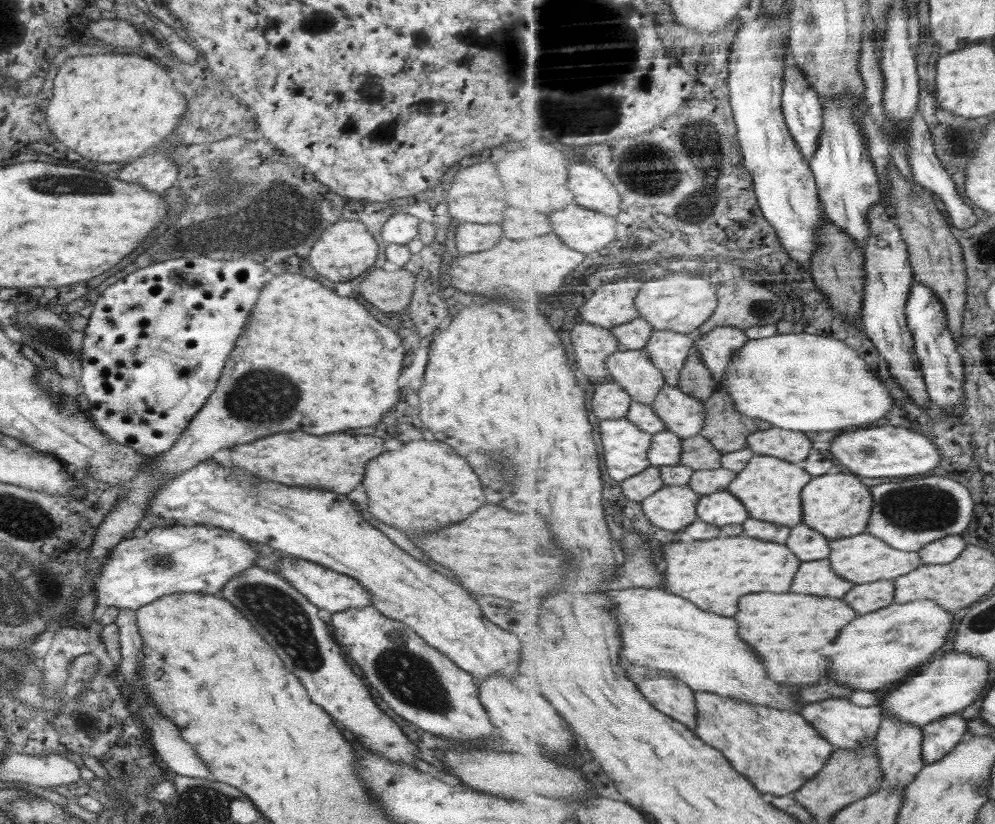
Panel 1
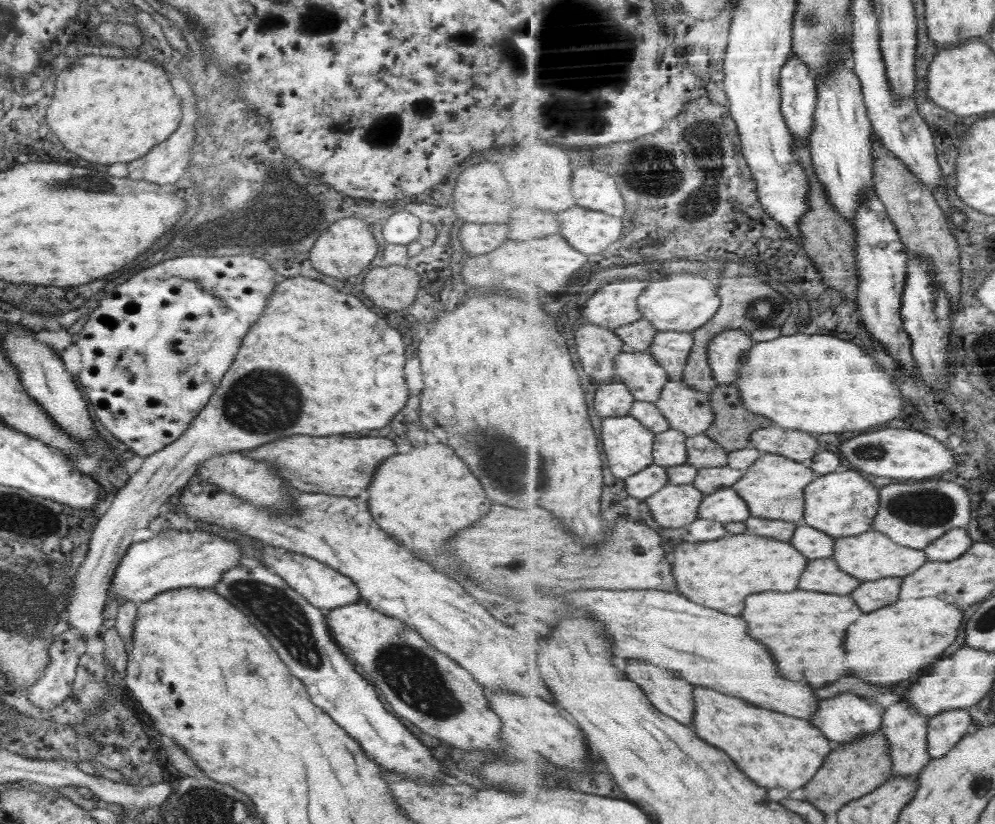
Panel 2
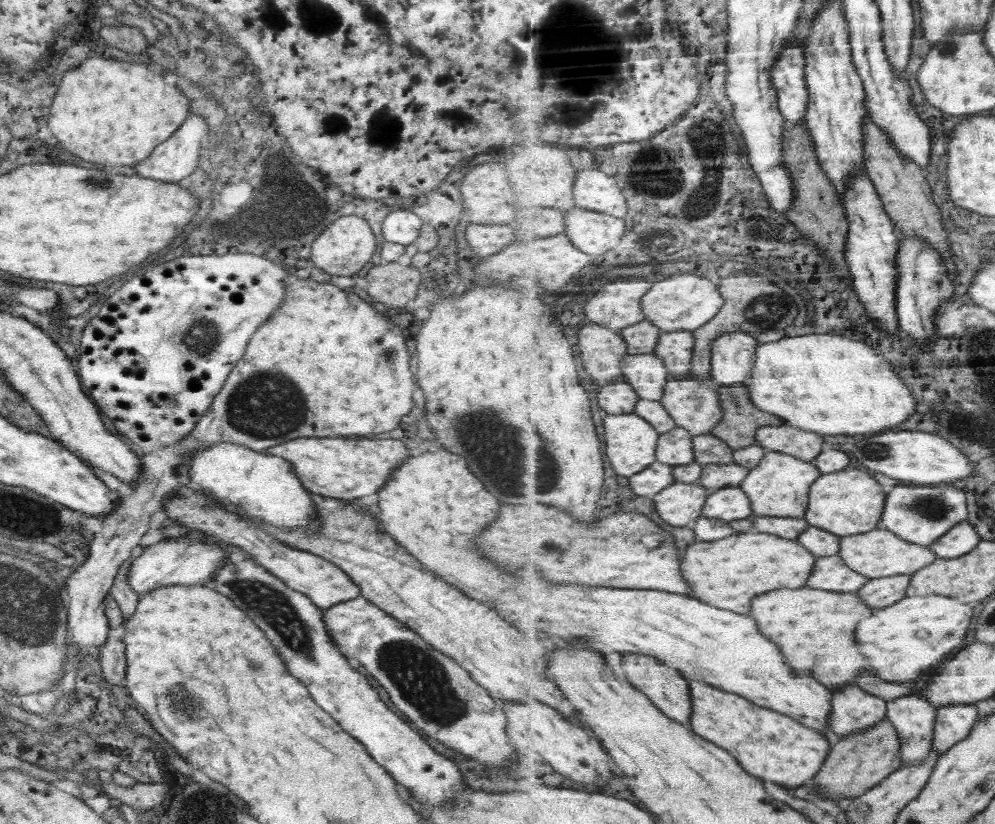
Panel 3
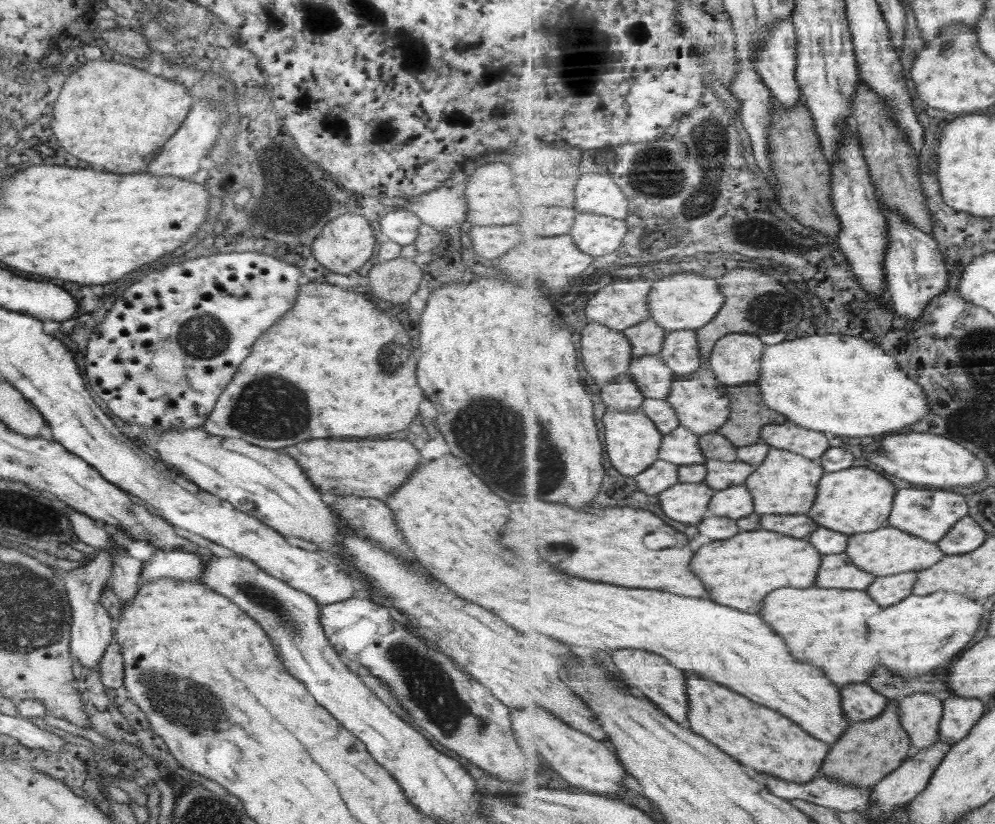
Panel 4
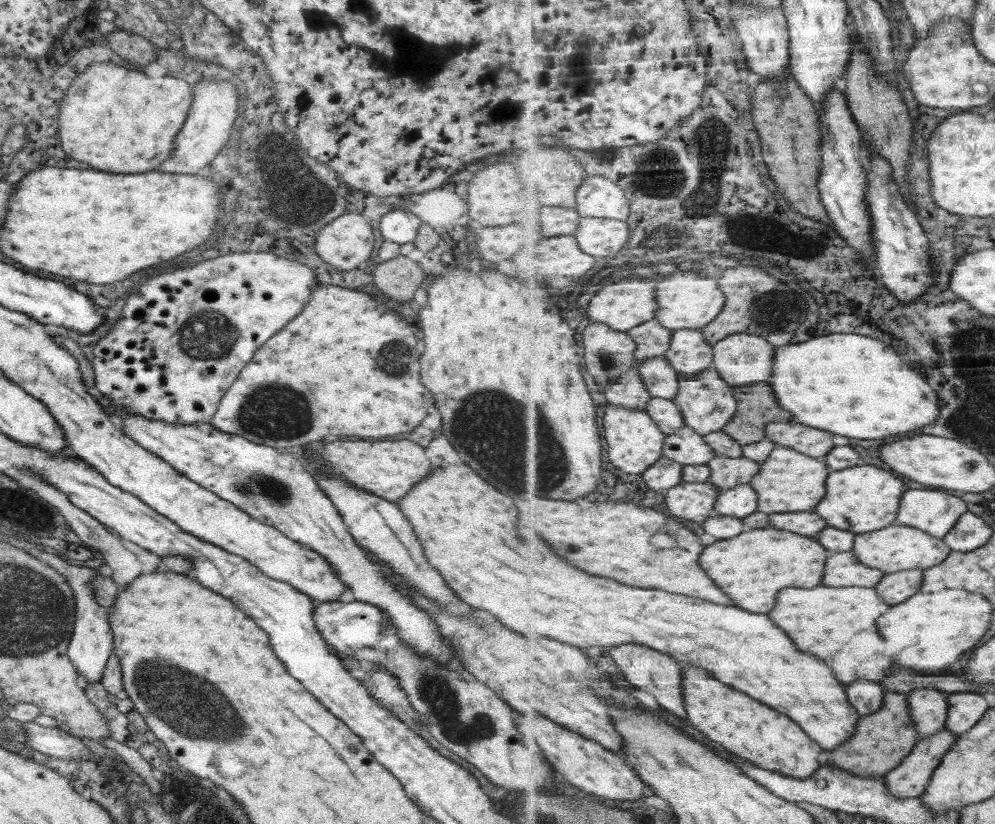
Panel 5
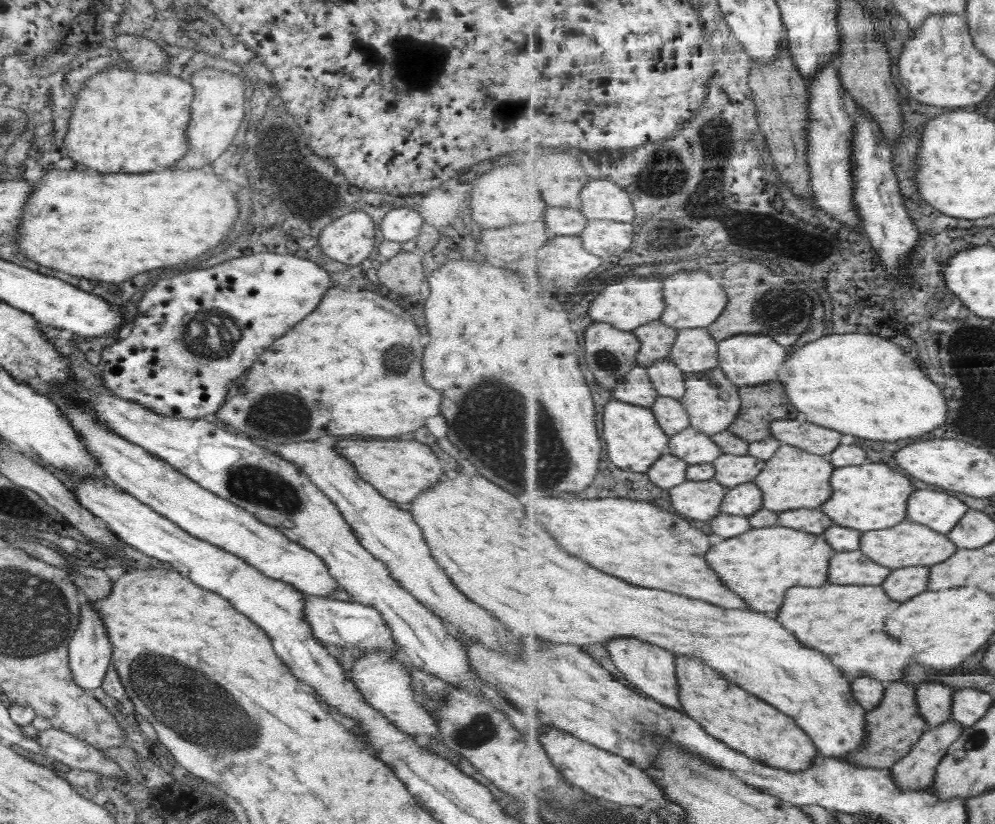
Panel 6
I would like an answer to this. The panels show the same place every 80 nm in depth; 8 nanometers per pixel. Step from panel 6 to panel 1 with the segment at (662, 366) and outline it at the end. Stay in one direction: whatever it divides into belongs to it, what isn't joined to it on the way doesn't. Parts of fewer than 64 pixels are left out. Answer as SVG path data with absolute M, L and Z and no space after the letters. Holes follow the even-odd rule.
M645 348L618 351L608 358L607 367L611 380L626 388L635 402L653 405L667 386L667 376Z

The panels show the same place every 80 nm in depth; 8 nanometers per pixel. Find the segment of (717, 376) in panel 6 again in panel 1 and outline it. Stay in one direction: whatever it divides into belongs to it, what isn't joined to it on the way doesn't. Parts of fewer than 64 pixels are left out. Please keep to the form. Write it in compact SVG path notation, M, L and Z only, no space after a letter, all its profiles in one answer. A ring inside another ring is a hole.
M667 384L658 395L653 407L656 409L658 416L666 421L667 428L684 439L700 435L707 425L708 413L705 401L684 392L679 385Z

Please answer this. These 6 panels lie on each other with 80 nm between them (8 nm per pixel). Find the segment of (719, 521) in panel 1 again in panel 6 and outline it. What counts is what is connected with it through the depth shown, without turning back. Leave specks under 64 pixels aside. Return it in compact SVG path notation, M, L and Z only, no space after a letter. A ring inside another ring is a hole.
M755 482L733 488L724 499L722 509L724 513L732 515L755 515L764 509L764 491Z

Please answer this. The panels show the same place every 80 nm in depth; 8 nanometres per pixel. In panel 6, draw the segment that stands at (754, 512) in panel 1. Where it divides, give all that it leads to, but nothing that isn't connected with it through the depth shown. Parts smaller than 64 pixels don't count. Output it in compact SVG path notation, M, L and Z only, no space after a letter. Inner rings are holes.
M783 444L780 450L767 460L767 467L755 483L764 491L764 509L786 512L798 508L818 508L835 495L832 478L837 471L829 456L818 456L796 445Z

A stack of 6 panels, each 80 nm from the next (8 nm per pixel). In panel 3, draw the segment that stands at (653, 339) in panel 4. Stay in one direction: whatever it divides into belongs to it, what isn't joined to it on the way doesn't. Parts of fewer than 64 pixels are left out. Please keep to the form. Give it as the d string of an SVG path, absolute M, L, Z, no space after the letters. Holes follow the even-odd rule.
M644 320L641 324L624 328L621 334L628 341L629 354L641 355L655 352L656 347L659 346L660 339L663 337L664 331L654 325L651 320Z

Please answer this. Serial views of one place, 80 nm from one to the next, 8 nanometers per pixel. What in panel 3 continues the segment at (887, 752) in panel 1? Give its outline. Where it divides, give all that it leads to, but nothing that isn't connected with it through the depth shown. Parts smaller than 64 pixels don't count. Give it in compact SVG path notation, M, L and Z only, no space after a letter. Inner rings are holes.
M906 694L889 703L887 718L899 730L900 740L903 740L903 766L922 764L932 754L935 743L936 722L940 716L940 708L936 708L925 696Z

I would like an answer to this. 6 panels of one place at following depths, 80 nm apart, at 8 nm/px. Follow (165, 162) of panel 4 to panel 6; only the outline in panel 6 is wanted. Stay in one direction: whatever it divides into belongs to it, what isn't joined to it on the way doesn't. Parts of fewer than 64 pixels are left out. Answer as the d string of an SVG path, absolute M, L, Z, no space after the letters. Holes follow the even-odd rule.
M204 68L193 72L189 81L194 89L191 119L185 132L189 147L186 154L170 166L180 170L208 168L230 146L232 138L240 128L240 120L244 118L244 112L246 112L244 110L246 86L240 78L214 68Z

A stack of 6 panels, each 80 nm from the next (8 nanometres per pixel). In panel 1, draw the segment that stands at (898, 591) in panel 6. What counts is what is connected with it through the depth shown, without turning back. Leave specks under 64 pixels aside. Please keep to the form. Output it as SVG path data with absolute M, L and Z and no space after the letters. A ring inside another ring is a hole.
M895 579L856 585L843 599L855 607L858 614L868 614L895 603Z

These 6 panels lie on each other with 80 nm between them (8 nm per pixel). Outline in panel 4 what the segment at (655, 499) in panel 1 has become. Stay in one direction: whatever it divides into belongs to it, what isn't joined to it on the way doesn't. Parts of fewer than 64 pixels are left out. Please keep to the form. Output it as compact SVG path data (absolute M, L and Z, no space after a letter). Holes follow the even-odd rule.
M678 483L675 487L659 494L662 511L674 522L686 522L690 526L695 526L706 519L710 514L712 499L715 498L718 490L711 485L704 483Z

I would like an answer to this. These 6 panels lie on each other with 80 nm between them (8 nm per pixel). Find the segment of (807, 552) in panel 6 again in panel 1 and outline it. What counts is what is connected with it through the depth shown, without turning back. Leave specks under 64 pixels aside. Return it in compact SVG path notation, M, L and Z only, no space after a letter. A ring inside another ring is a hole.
M747 535L733 536L730 538L716 538L716 540L698 540L693 541L694 544L688 544L688 542L674 542L670 546L664 548L664 558L668 562L668 576L666 580L668 582L668 591L676 592L678 596L684 596L696 604L700 604L700 608L704 610L710 610L710 612L720 612L722 616L736 616L738 614L738 604L740 604L740 598L746 596L746 594L752 594L752 592L776 592L776 593L787 593L791 591L792 585L795 583L796 575L803 566L803 560L800 560L799 556L787 545L780 544L779 542L772 542L770 540L762 540L760 538L752 538Z

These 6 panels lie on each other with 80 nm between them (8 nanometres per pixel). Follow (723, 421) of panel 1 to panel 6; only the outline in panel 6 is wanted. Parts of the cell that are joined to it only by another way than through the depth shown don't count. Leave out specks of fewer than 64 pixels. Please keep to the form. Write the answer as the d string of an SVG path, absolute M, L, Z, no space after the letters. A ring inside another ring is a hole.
M780 380L753 387L739 387L739 391L740 396L743 397L743 410L740 411L739 418L729 429L736 436L750 443L772 437L772 423L779 420L796 420L799 418L799 408L795 407L791 397L787 395L787 385Z

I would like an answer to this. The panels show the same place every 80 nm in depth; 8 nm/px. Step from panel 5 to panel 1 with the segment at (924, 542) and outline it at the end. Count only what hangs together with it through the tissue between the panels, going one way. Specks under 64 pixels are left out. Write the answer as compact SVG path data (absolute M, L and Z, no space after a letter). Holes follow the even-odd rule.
M862 533L848 538L833 540L831 542L832 554L829 558L835 571L850 582L857 585L873 583L882 580L899 579L906 576L923 565L919 552L898 550L879 536Z

